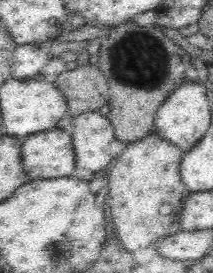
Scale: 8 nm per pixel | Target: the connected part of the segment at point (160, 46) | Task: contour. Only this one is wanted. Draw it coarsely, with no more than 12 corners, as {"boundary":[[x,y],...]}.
{"boundary":[[158,26],[100,38],[115,139],[154,132],[189,54]]}

